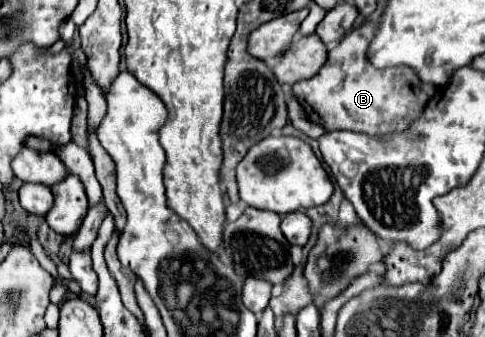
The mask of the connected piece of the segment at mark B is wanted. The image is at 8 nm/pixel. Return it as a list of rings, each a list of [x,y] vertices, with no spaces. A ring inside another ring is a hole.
[[[366,22],[342,38],[342,42],[328,52],[328,62],[310,78],[292,86],[310,122],[322,126],[326,132],[350,130],[376,138],[406,132],[414,118],[420,118],[424,106],[434,96],[434,86],[416,78],[408,66],[392,66],[378,70],[368,62],[368,46],[376,34],[378,22]]]

